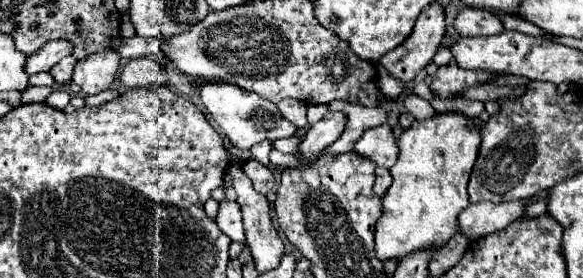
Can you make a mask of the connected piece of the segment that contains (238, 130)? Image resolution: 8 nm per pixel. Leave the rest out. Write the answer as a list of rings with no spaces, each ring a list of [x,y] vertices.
[[[205,83],[199,87],[199,97],[207,111],[213,115],[215,123],[223,129],[223,133],[229,137],[231,145],[237,149],[251,149],[259,141],[275,141],[283,137],[293,137],[297,133],[297,127],[281,115],[279,107],[271,101],[261,99],[257,93],[249,93],[237,85],[231,83]]]

